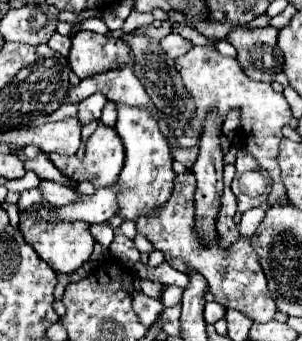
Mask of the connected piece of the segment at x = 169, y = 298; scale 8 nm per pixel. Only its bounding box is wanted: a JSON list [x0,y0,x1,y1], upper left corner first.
[162,286,182,306]

